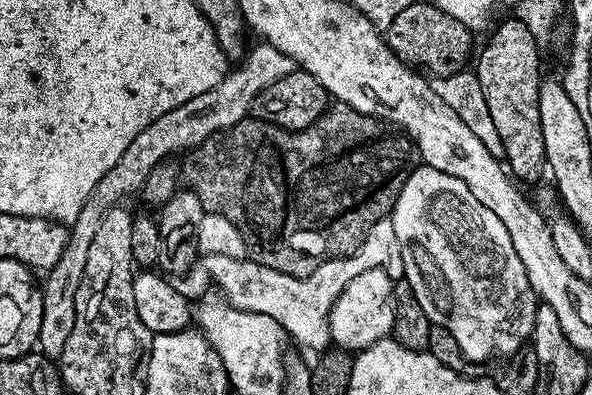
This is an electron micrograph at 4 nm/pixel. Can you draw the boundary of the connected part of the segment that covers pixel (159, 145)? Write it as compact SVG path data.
M267 44L259 45L247 51L239 63L240 70L229 69L223 80L210 88L210 92L202 92L186 100L186 104L158 116L158 120L142 128L142 132L138 132L138 136L130 140L130 148L122 152L114 168L110 168L110 172L106 172L106 176L98 180L92 195L86 200L86 204L82 204L82 212L78 212L78 216L70 224L68 243L62 256L58 256L58 264L54 264L54 268L43 275L44 282L42 278L44 303L38 350L45 358L59 359L62 348L66 348L66 340L70 340L70 332L74 332L76 293L86 272L86 256L90 253L90 244L94 244L94 232L98 232L98 224L102 222L106 211L124 200L120 198L142 189L147 184L148 177L155 172L156 165L166 161L171 154L191 152L210 136L214 136L214 132L230 128L249 117L258 92L270 88L274 80L282 80L282 76L290 76L297 70L296 61L278 48Z

